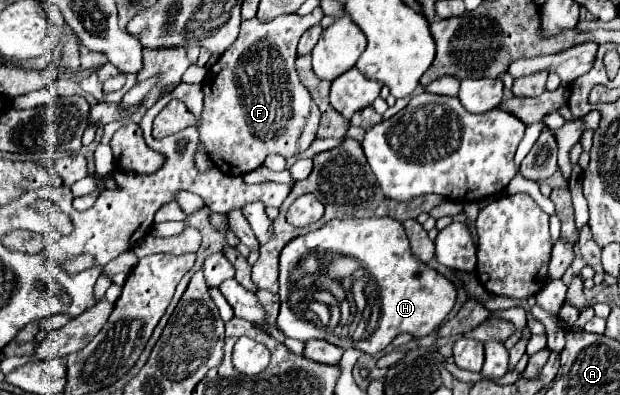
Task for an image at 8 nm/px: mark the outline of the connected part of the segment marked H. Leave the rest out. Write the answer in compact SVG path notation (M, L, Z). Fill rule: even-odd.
M348 218L330 220L322 228L308 232L304 236L292 238L280 252L280 278L288 278L288 272L300 262L306 252L332 252L350 256L362 262L368 274L376 280L380 288L380 318L378 328L358 340L354 348L366 354L382 352L398 334L412 334L414 338L424 338L440 328L444 318L456 304L456 286L452 280L424 264L412 254L408 236L402 222L392 218Z

